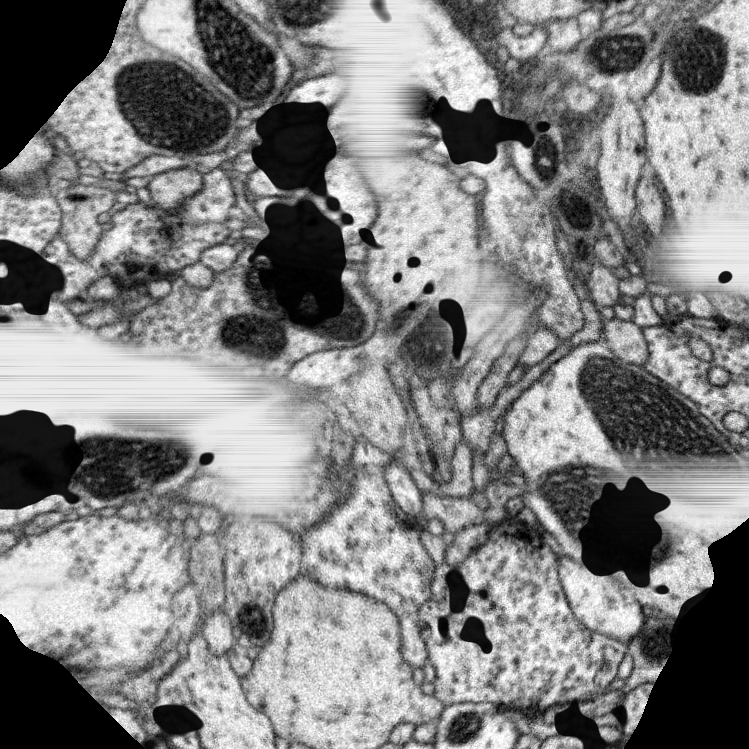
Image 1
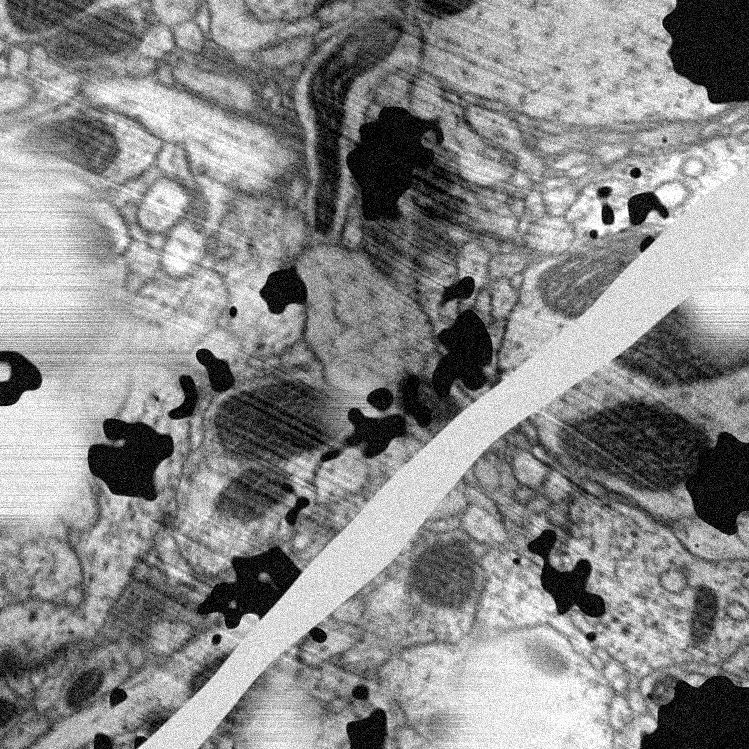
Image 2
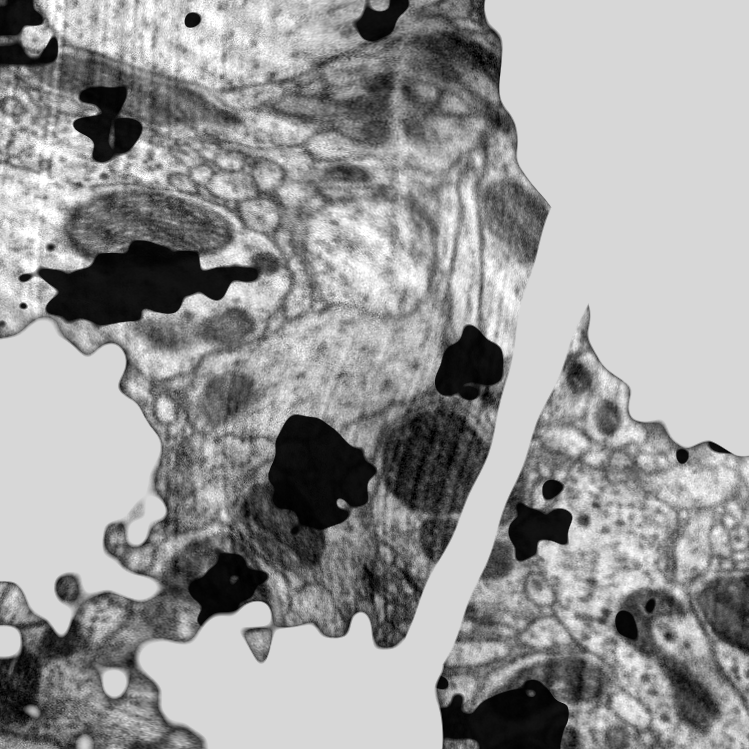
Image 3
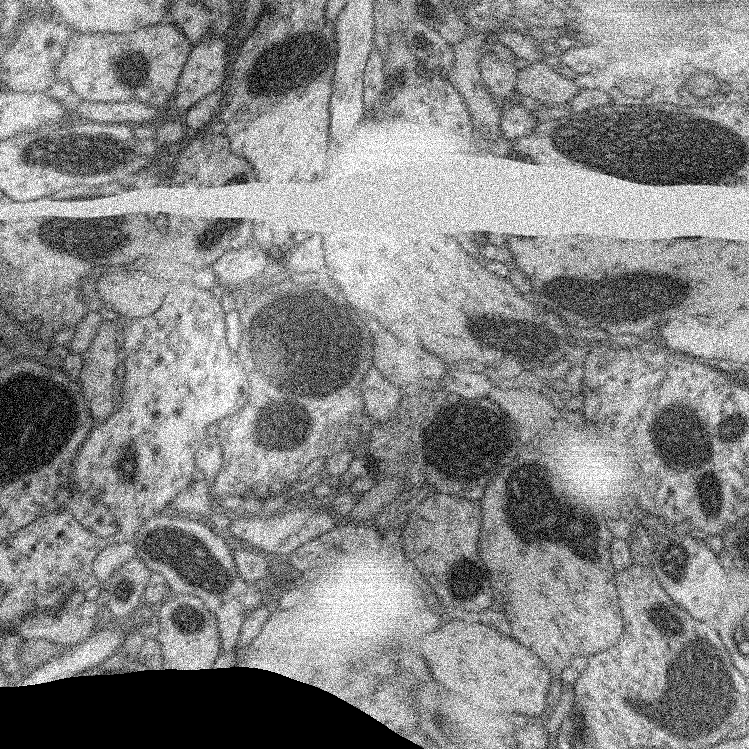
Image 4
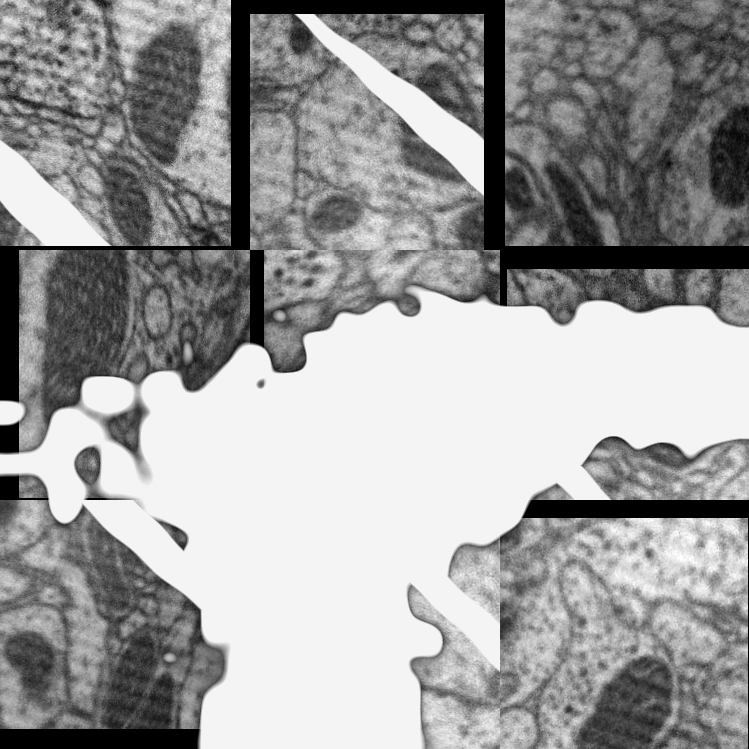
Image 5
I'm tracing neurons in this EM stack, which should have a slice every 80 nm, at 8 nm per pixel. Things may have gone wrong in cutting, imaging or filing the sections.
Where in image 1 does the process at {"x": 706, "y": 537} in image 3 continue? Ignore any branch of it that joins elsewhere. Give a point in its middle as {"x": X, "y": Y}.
{"x": 84, "y": 205}

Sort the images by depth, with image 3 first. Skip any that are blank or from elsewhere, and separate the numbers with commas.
3, 4, 5, 2, 1

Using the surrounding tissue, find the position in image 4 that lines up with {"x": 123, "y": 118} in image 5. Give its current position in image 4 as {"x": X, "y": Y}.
{"x": 597, "y": 334}

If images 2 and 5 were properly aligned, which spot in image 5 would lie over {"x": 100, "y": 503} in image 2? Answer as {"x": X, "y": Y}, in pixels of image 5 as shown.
{"x": 680, "y": 589}

